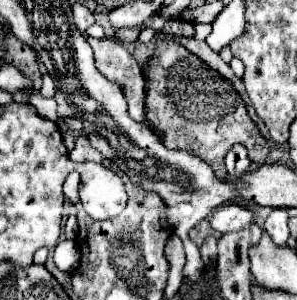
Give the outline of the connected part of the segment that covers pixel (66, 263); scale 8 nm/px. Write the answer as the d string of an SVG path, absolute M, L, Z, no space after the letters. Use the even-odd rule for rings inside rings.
M66 239L56 245L54 263L60 271L72 273L78 267L78 261L80 261L80 251L73 240Z

